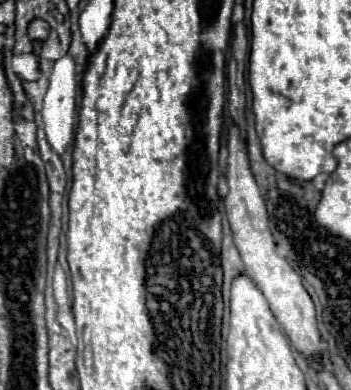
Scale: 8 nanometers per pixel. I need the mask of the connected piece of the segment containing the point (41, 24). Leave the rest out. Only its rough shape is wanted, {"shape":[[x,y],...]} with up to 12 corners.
{"shape":[[36,18],[28,24],[30,40],[44,40],[50,34],[46,20]]}

